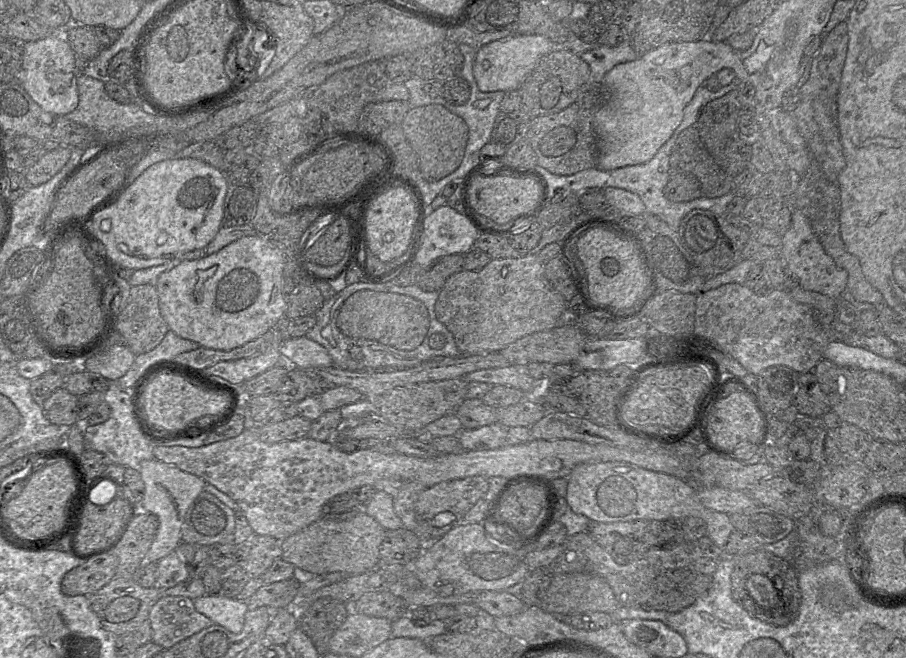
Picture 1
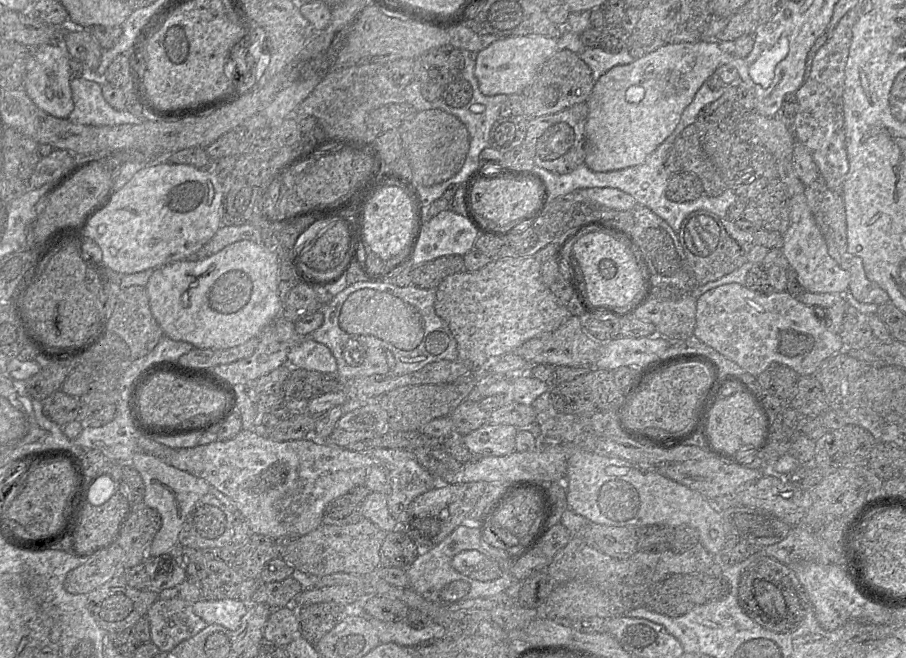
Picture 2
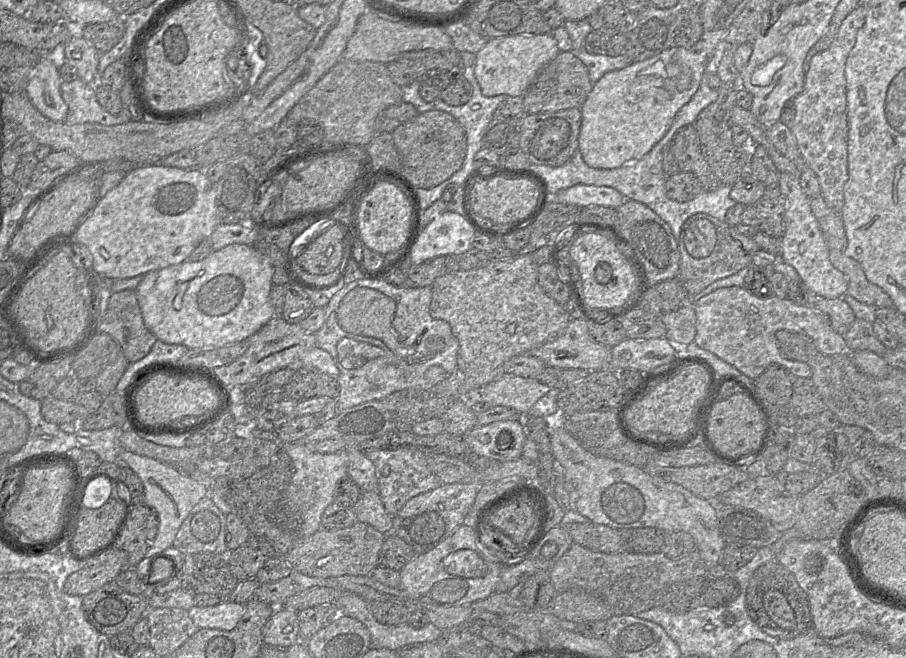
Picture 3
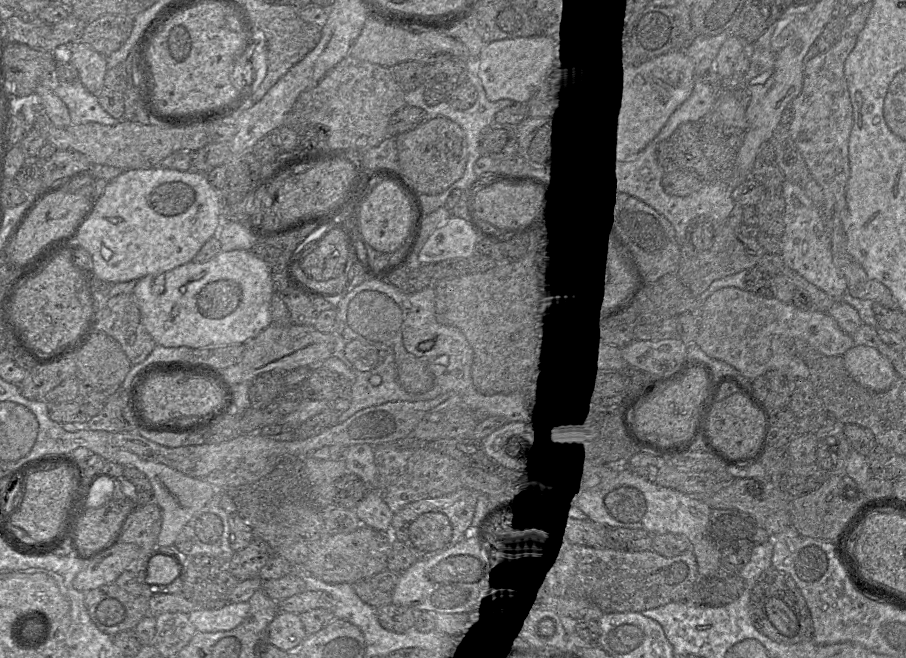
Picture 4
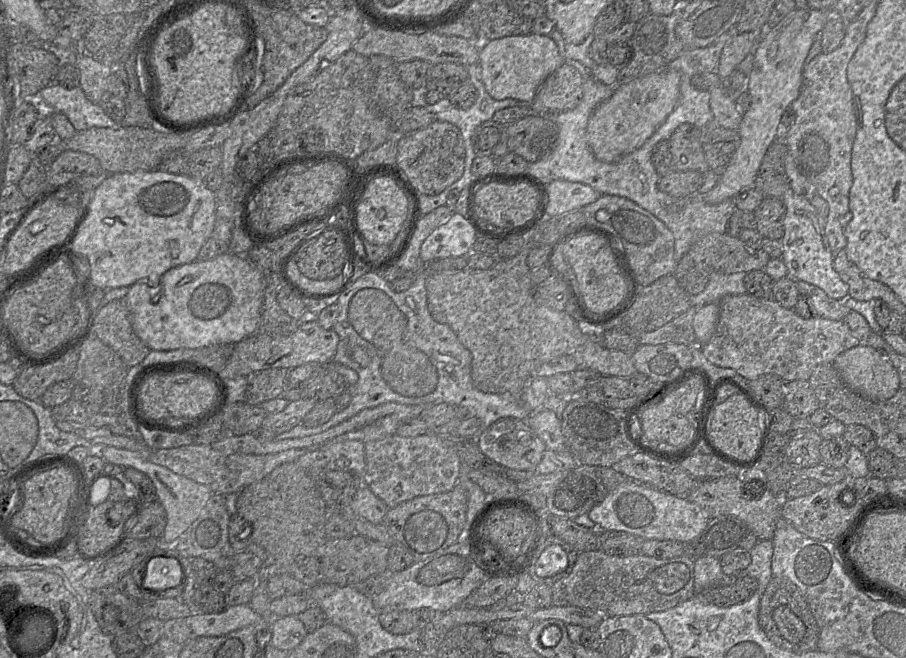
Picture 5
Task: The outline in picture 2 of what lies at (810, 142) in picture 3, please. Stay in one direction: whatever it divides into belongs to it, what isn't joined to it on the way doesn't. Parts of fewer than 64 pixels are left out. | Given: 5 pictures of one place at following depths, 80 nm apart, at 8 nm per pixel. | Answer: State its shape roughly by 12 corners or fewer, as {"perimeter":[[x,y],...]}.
{"perimeter":[[855,9],[796,92],[796,141],[827,187],[849,169],[843,91]]}

